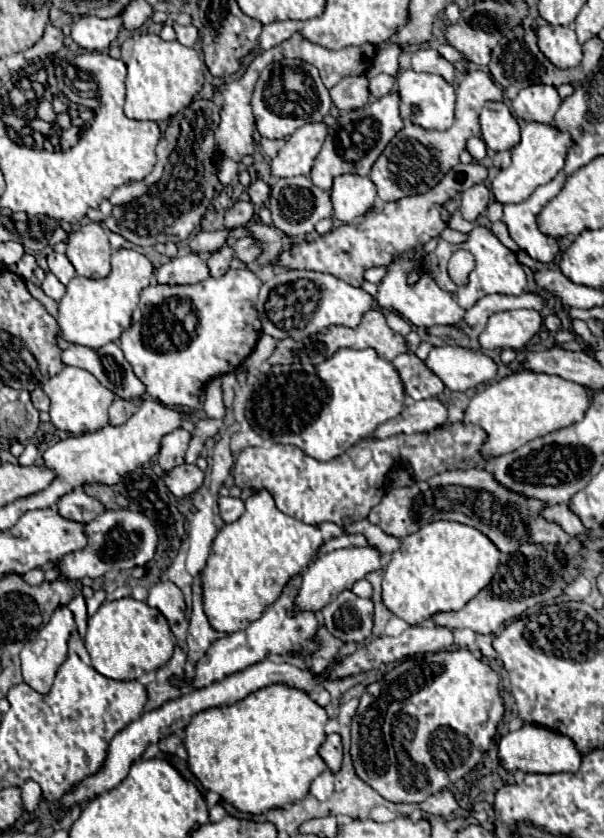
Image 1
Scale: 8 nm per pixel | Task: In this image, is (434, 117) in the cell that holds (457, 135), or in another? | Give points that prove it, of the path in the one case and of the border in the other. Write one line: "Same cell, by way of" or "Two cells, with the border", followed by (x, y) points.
Two cells, with the border (406, 124), (414, 123), (428, 130), (439, 131), (451, 128), (455, 120), (455, 107), (457, 105), (456, 83)

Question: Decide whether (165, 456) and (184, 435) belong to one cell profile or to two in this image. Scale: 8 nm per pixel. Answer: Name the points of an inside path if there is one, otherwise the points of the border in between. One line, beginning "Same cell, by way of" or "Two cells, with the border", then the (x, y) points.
Same cell, by way of (176, 438)

